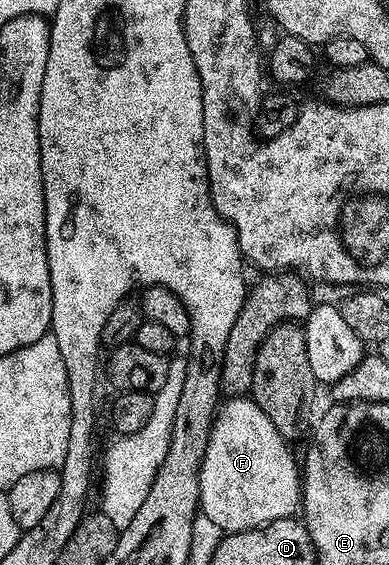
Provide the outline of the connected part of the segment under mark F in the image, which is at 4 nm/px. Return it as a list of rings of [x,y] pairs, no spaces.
[[[230,396],[218,407],[214,423],[210,429],[208,448],[200,464],[200,512],[208,516],[226,534],[235,534],[245,530],[255,530],[272,524],[272,520],[293,518],[299,513],[302,501],[302,481],[300,462],[294,459],[289,450],[287,439],[276,432],[276,424],[264,416],[264,408],[254,402],[250,396]]]

